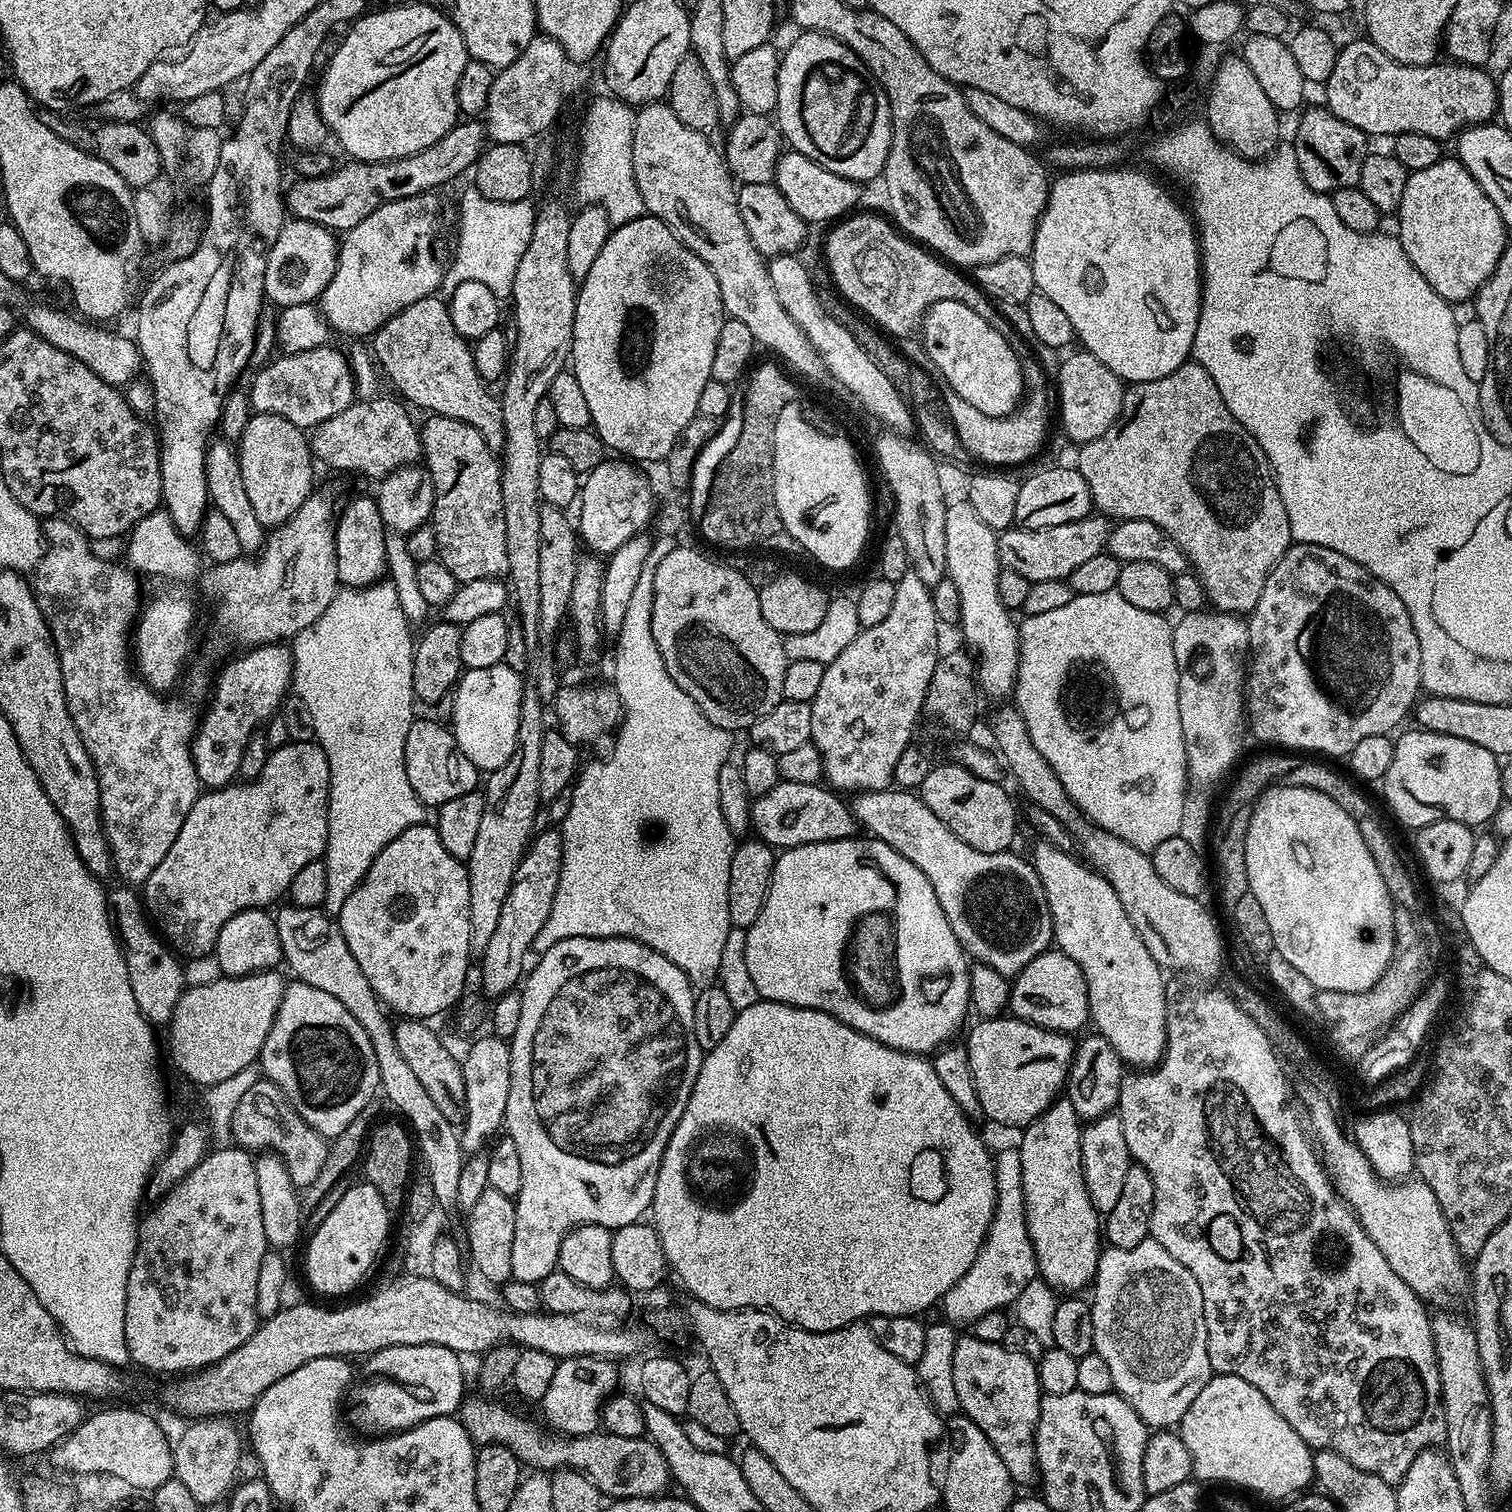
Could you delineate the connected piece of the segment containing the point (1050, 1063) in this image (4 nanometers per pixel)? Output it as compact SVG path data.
M1011 1014L983 1017L975 1022L967 1038L964 1038L964 1045L978 1091L981 1115L996 1124L1022 1130L1044 1113L1061 1093L1067 1081L1068 1067L1072 1064L1075 1041L1067 1033L1047 1031Z

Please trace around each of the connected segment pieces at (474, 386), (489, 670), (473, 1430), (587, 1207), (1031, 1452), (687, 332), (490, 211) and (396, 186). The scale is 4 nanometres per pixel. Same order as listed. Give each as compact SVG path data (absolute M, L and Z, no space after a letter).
M439 295L422 298L391 316L377 329L370 343L370 352L379 371L385 377L388 375L389 382L413 409L425 408L425 413L433 416L454 416L474 426L488 448L503 449L500 401L488 393L489 385L474 366L469 341L458 334L448 304Z
M503 662L467 669L457 681L452 699L454 714L450 726L459 749L482 772L505 765L517 744L518 714L524 680L521 673Z
M484 1394L465 1395L458 1409L460 1425L468 1432L472 1443L506 1446L520 1459L521 1465L532 1470L571 1470L593 1480L605 1497L629 1500L635 1496L659 1496L669 1491L670 1473L662 1450L644 1436L618 1438L618 1434L594 1431L586 1436L553 1434L539 1423L527 1420Z
M615 936L614 938L566 938L562 942L550 946L550 950L539 953L537 960L540 961L537 962L536 969L533 972L531 969L523 981L522 991L520 992L520 997L522 998L522 1019L518 1021L518 1030L510 1038L512 1046L510 1098L506 1098L506 1114L504 1115L503 1123L507 1139L512 1140L514 1146L518 1146L518 1158L522 1158L522 1190L514 1197L516 1213L514 1214L514 1243L512 1246L512 1279L535 1285L539 1285L542 1278L546 1278L550 1273L557 1271L558 1250L562 1246L562 1238L571 1228L577 1228L583 1224L601 1224L615 1230L627 1224L637 1223L643 1217L640 1215L643 1212L645 1215L651 1209L652 1199L654 1198L654 1186L658 1178L658 1166L662 1162L662 1154L670 1142L670 1134L674 1134L674 1126L678 1122L678 1118L682 1118L682 1110L686 1110L686 1102L694 1090L694 1082L698 1078L698 1070L700 1069L702 1059L702 1049L698 1046L698 1038L694 1038L694 1002L696 1001L694 989L688 980L688 975L678 966L674 966L674 962L670 962L670 958L658 954L650 946L646 946L637 940L631 940L625 936Z
M971 1334L961 1335L954 1346L954 1390L958 1390L958 1402L960 1412L969 1416L990 1438L994 1450L998 1450L998 1458L1010 1470L1010 1478L1013 1484L1035 1485L1038 1480L1038 1469L1036 1467L1036 1427L1038 1426L1038 1414L1040 1413L1040 1379L1036 1373L1037 1361L1032 1360L1026 1354L1015 1352L1013 1348L1003 1343L995 1344L986 1342L982 1338Z
M643 215L634 222L626 222L613 227L611 234L606 238L606 246L598 250L598 258L594 258L594 266L590 266L590 274L579 281L576 294L576 309L574 310L574 334L572 335L572 355L570 357L570 371L574 378L578 378L580 387L590 406L591 427L594 429L605 449L614 451L621 457L632 462L642 460L663 461L670 454L670 446L686 430L686 422L698 415L698 397L702 395L702 386L712 379L714 366L714 346L718 346L718 333L726 319L724 303L718 290L718 282L714 274L710 274L710 266L702 262L690 249L671 232L658 218Z
M474 186L460 196L460 229L456 232L456 253L452 265L447 265L442 281L442 292L451 298L462 282L482 282L490 289L493 298L504 302L512 295L514 274L518 274L518 262L530 246L530 234L534 232L536 208L531 199L518 202L498 202L486 198Z
M468 118L456 123L453 128L434 146L426 146L426 150L418 150L418 154L410 154L406 158L397 160L383 160L382 162L370 162L369 160L352 160L341 166L333 167L328 176L305 176L297 179L297 184L286 192L286 208L295 219L309 220L315 224L331 230L336 234L350 231L362 218L374 214L378 206L386 206L386 202L398 202L402 198L414 198L424 192L436 192L443 184L456 180L464 171L471 169L480 158L480 153L486 147L486 128L479 119Z

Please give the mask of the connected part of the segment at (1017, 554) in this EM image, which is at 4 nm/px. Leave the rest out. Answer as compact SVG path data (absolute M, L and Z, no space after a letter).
M1089 514L1078 522L1066 522L1043 532L1013 526L996 537L998 558L1003 567L1015 570L1017 574L1022 574L1022 578L1032 582L1067 580L1078 566L1107 549L1109 531L1109 521L1100 514Z

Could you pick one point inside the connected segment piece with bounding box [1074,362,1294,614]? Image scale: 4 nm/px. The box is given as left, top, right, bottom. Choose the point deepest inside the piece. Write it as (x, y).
(1175, 456)

